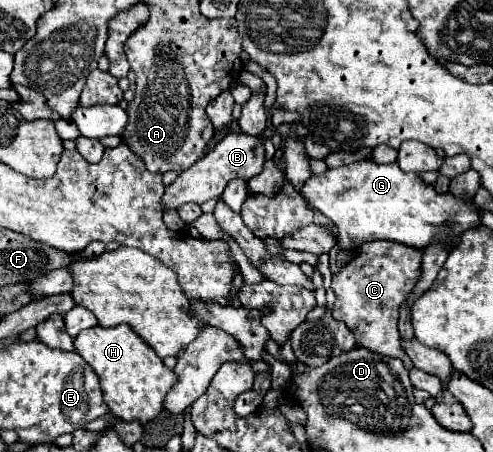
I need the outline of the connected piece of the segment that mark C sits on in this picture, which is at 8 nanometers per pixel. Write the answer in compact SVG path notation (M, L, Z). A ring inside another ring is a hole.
M372 241L354 251L354 259L332 277L332 289L338 295L332 307L332 317L346 323L354 333L356 343L384 357L398 357L406 363L406 353L400 347L398 307L414 287L420 273L422 253L406 249L394 241Z

